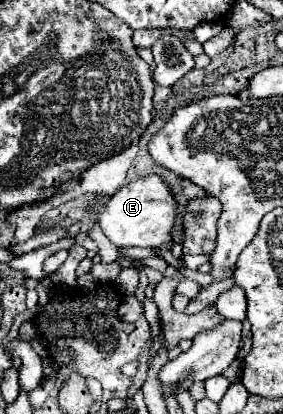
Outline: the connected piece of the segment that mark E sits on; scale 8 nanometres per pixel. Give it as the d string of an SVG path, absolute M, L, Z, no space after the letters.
M142 176L122 186L108 202L106 210L100 214L98 222L102 232L116 246L142 246L142 248L160 248L172 240L176 226L176 198L170 184L158 176Z

